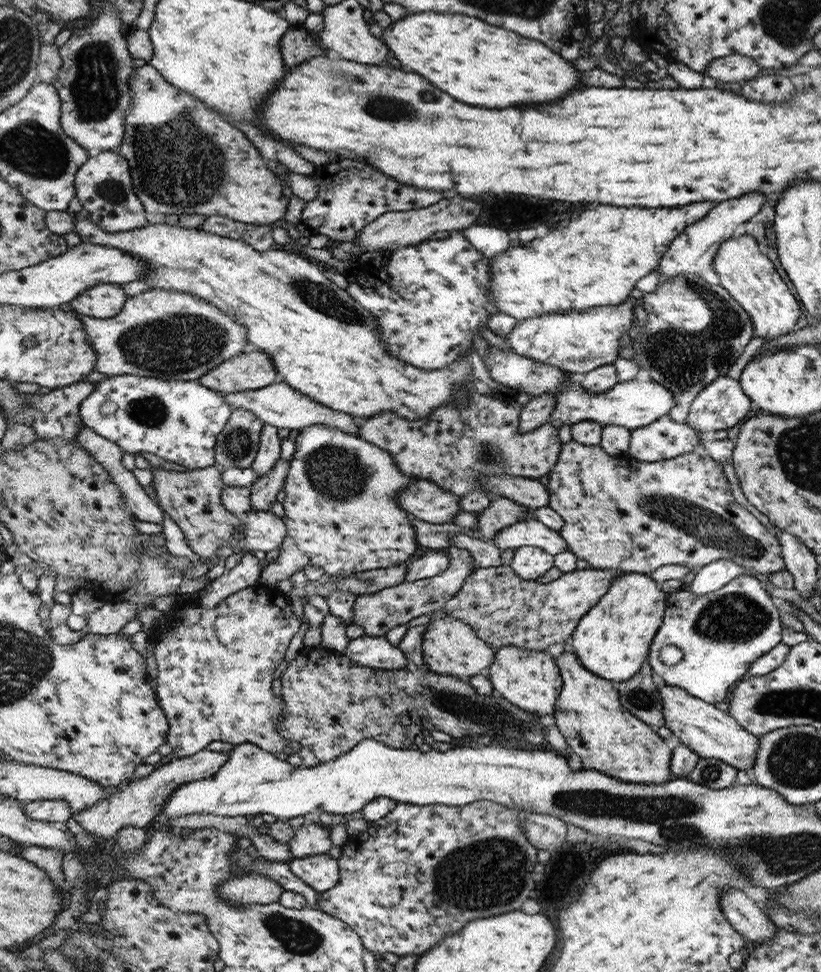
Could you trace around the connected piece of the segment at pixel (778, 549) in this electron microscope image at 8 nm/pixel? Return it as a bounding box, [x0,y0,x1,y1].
[547,439,786,575]

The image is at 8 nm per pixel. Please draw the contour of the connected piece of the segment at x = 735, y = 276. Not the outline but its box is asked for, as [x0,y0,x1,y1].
[713,231,803,338]

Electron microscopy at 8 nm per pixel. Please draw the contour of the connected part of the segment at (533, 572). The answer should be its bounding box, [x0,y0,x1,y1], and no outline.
[510,546,555,581]

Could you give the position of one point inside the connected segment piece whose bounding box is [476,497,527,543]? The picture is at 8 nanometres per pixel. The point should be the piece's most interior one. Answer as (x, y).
(502, 512)

